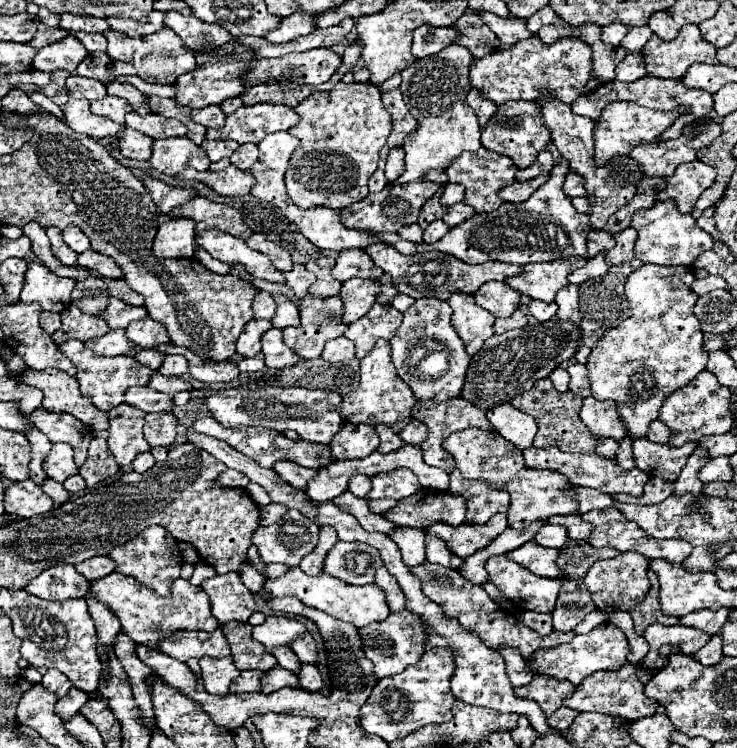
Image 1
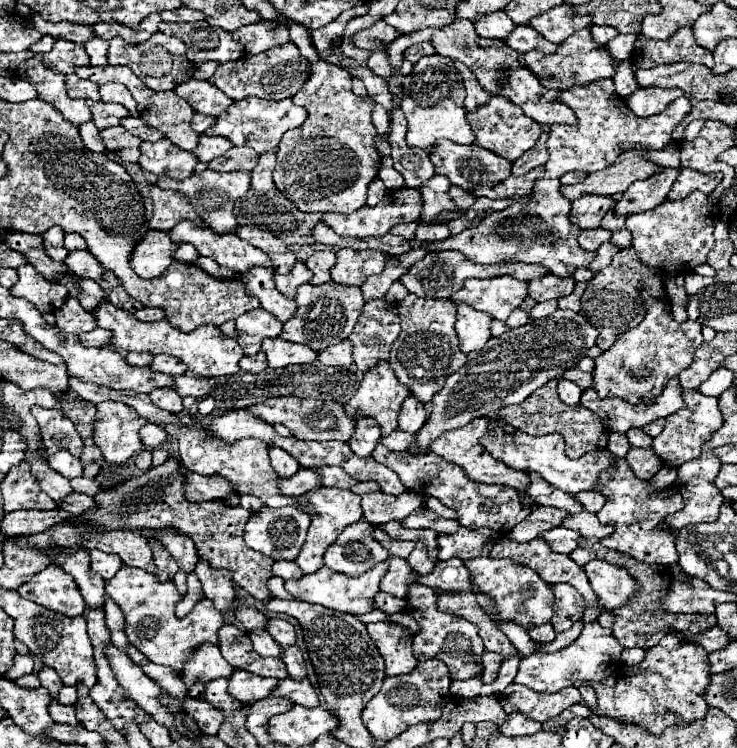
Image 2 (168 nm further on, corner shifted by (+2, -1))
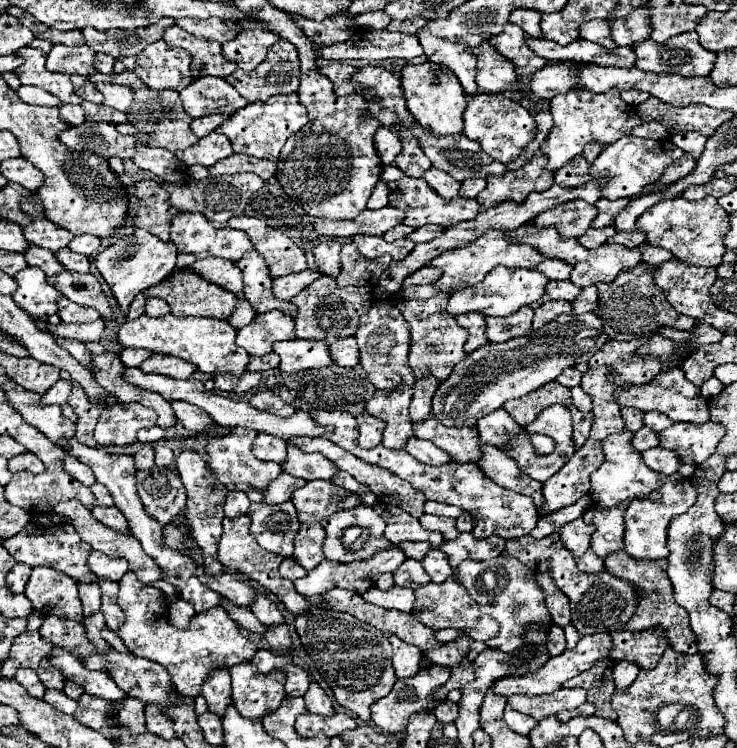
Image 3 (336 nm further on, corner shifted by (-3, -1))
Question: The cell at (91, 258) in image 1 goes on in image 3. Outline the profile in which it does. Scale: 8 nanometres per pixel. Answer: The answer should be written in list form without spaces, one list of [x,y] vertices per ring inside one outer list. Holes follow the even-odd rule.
[[[68,247],[60,249],[56,253],[56,259],[68,269],[68,271],[78,271],[78,273],[88,273],[90,271],[90,257],[84,257],[80,253],[72,253]]]

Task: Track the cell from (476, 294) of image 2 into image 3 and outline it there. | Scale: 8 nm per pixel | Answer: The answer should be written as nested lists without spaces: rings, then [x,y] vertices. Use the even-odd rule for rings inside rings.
[[[494,267],[484,277],[484,281],[480,281],[480,285],[472,285],[472,287],[466,287],[466,289],[460,289],[460,291],[452,293],[450,299],[448,299],[448,313],[450,315],[462,315],[462,313],[478,311],[478,313],[492,315],[492,317],[494,315],[496,317],[508,317],[508,315],[516,313],[516,309],[540,301],[542,295],[544,295],[546,283],[548,283],[548,279],[538,271]]]

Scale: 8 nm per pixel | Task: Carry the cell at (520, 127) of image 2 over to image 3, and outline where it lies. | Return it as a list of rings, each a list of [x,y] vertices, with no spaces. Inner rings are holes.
[[[478,93],[468,99],[468,107],[464,111],[464,135],[478,141],[482,151],[500,163],[510,163],[520,157],[526,145],[536,137],[536,121],[530,111],[504,95],[486,95]]]

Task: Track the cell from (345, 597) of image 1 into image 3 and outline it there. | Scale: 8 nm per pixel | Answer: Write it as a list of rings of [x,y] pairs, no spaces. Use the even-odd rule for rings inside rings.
[[[392,545],[390,549],[386,551],[380,551],[376,553],[374,557],[370,559],[364,559],[364,561],[352,561],[352,563],[336,563],[336,561],[322,561],[316,569],[312,569],[306,577],[294,581],[294,587],[300,595],[308,597],[308,595],[324,595],[328,589],[334,589],[334,587],[342,587],[342,589],[350,589],[350,591],[356,591],[356,593],[366,593],[370,591],[372,587],[376,587],[376,581],[378,581],[378,575],[382,573],[388,573],[388,571],[396,571],[402,563],[404,563],[404,553],[398,545]]]

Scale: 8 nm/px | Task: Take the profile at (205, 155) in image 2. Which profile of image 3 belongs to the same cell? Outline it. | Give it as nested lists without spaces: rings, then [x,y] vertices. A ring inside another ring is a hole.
[[[210,133],[206,137],[202,137],[196,145],[184,149],[184,151],[176,151],[176,157],[180,161],[184,161],[188,167],[190,165],[204,165],[204,167],[212,167],[216,161],[232,155],[232,143],[228,141],[228,137],[220,135],[220,133]]]

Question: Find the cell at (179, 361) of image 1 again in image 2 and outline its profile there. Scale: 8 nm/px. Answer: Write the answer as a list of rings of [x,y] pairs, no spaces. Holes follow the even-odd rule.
[[[155,355],[149,367],[157,373],[167,373],[167,375],[183,375],[187,371],[187,365],[183,365],[183,361],[171,355]]]

